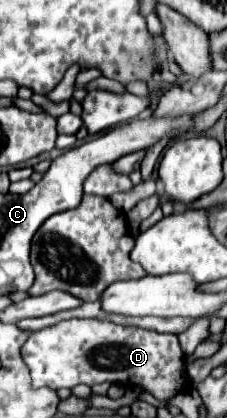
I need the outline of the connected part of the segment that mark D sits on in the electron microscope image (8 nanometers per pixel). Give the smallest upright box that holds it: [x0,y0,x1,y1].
[21,318,189,400]

